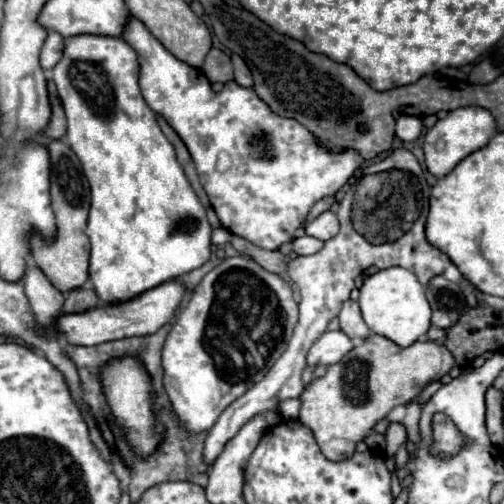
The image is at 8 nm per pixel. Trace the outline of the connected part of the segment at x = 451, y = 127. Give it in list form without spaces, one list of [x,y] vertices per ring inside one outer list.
[[[463,106],[463,108],[451,110],[443,120],[437,120],[437,124],[431,130],[427,130],[427,134],[425,134],[423,150],[425,150],[427,170],[433,176],[443,178],[463,158],[467,158],[471,152],[483,148],[493,134],[495,134],[495,118],[489,110],[485,110],[481,106]]]

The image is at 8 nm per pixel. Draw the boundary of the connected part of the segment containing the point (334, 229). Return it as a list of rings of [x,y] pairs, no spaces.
[[[327,210],[321,216],[317,216],[311,224],[307,224],[305,230],[307,230],[309,236],[319,238],[319,240],[325,242],[325,240],[333,238],[339,232],[339,220],[337,220],[337,216],[331,210]]]

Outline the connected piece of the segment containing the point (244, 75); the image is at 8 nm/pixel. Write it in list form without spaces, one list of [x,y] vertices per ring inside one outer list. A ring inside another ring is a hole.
[[[233,54],[231,58],[233,58],[233,68],[235,68],[235,82],[237,82],[239,86],[245,86],[245,88],[253,86],[251,70],[249,70],[249,68],[247,68],[247,64],[243,62],[243,58],[241,58],[241,56],[237,56],[237,54]]]

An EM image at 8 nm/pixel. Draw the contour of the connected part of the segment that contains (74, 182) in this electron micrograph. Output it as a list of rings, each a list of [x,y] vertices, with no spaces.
[[[51,140],[47,144],[51,154],[51,204],[57,218],[57,240],[53,244],[45,244],[39,234],[31,236],[31,252],[35,264],[49,278],[49,282],[63,294],[81,288],[85,284],[87,268],[89,268],[89,238],[85,234],[87,216],[89,216],[89,184],[83,174],[79,158],[63,140]]]

